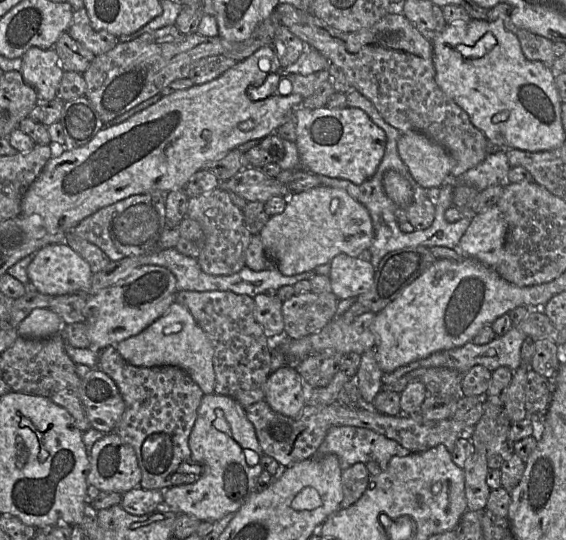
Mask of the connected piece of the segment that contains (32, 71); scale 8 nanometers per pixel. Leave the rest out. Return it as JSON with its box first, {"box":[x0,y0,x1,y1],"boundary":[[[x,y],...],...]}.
{"box":[22,47,64,100],"boundary":[[[31,47],[22,56],[22,60],[22,76],[35,89],[38,100],[54,99],[64,73],[55,49]]]}

